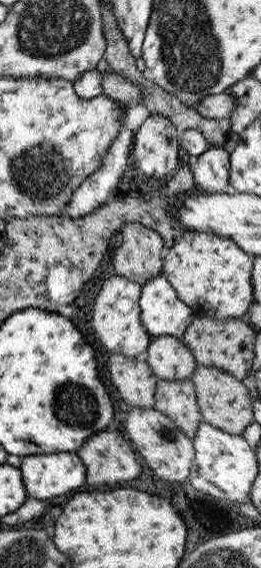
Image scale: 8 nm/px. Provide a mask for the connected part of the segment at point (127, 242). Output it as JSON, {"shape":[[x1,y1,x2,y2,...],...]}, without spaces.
{"shape":[[136,222,122,224,122,244,112,255,112,269,119,276,141,286,147,279,161,273,166,253,162,235]]}

